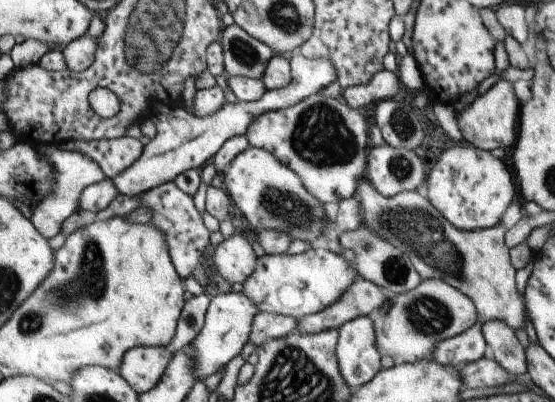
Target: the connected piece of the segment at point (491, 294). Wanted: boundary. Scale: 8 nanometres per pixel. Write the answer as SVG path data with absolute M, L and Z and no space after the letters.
M366 175L355 195L362 211L361 223L406 253L423 280L444 279L450 286L468 295L477 305L480 324L504 320L514 331L522 327L525 329L524 321L528 316L525 296L516 287L518 271L512 263L511 249L504 241L508 231L506 227L474 231L458 229L420 191L404 191L388 199L376 191Z

